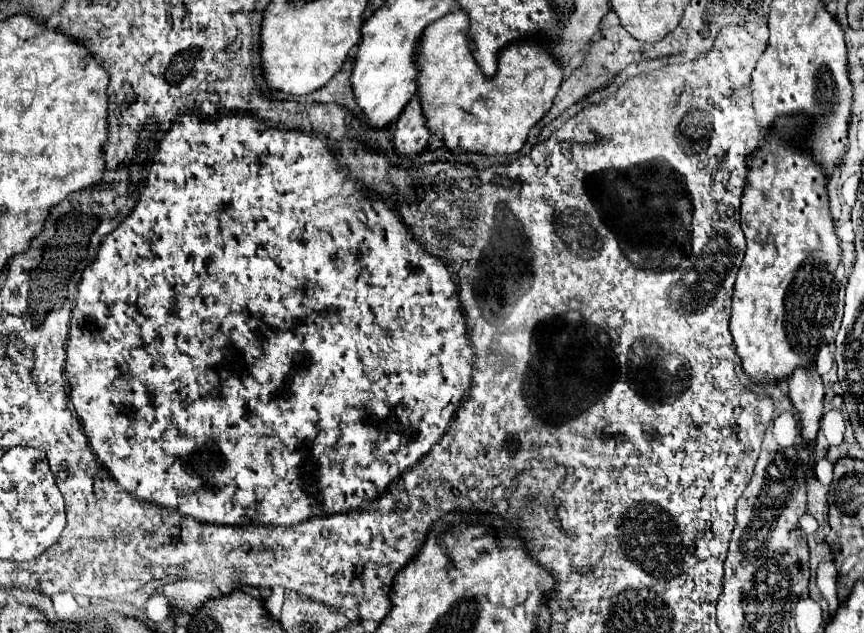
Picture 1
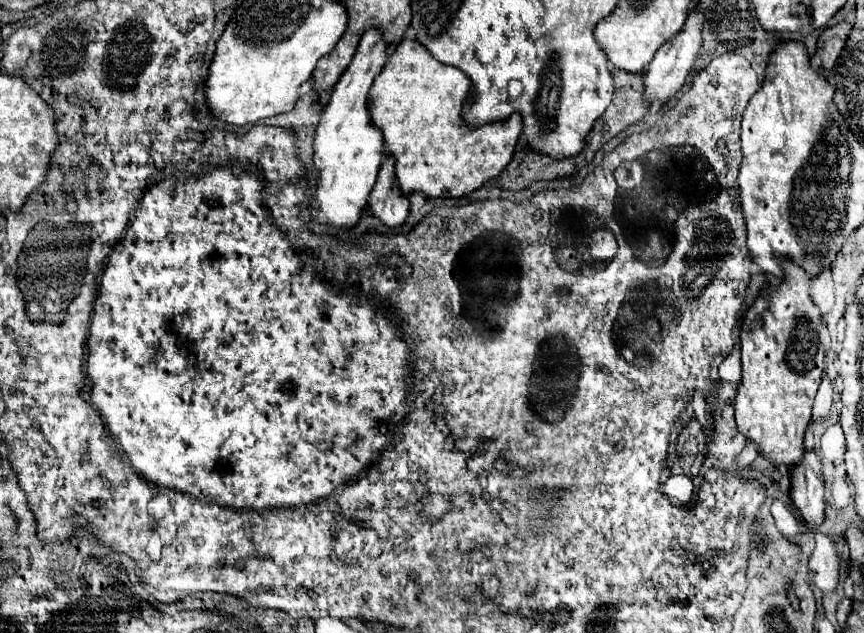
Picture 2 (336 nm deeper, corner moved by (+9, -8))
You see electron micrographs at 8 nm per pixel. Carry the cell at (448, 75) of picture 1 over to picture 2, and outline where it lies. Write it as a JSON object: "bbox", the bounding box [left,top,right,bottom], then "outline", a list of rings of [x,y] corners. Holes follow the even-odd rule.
{"bbox":[369,39,523,199],"outline":[[[403,39],[387,59],[383,71],[377,75],[369,91],[369,115],[373,125],[379,127],[379,131],[383,133],[387,153],[395,157],[395,177],[401,195],[407,197],[411,193],[421,191],[427,199],[463,197],[483,187],[489,179],[497,177],[511,161],[513,149],[523,127],[521,115],[513,113],[505,121],[471,129],[461,119],[461,107],[469,95],[469,87],[471,81],[465,73],[461,73],[461,69],[443,65],[441,61],[431,57],[431,53],[417,41]]]}

